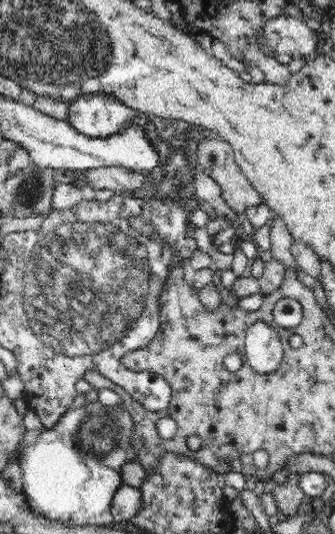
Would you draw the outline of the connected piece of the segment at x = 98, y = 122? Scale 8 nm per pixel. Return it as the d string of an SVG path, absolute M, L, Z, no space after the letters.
M110 94L81 96L68 105L69 125L88 138L104 139L114 135L138 114Z

